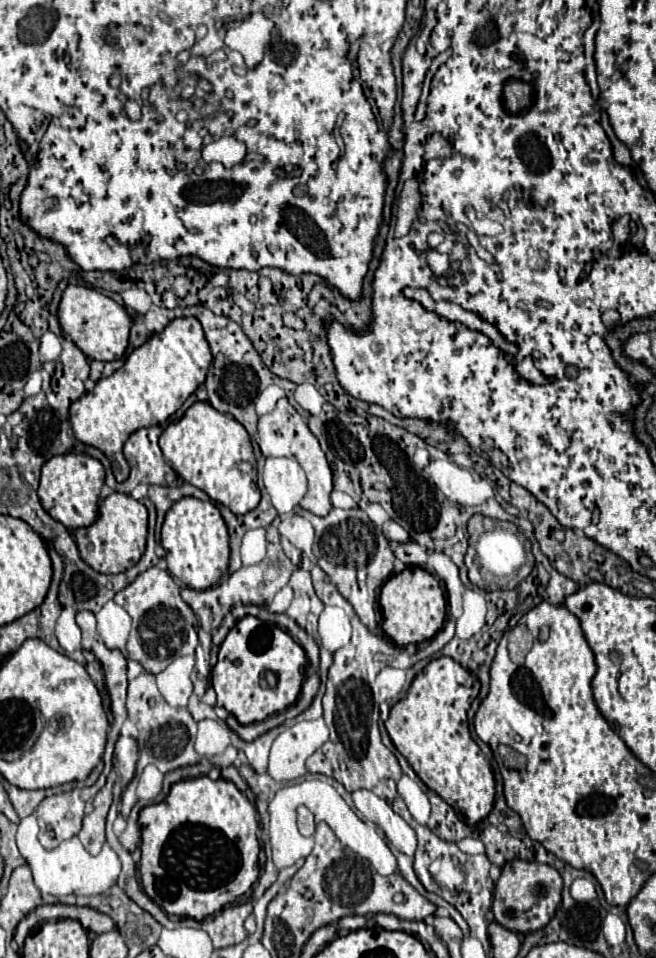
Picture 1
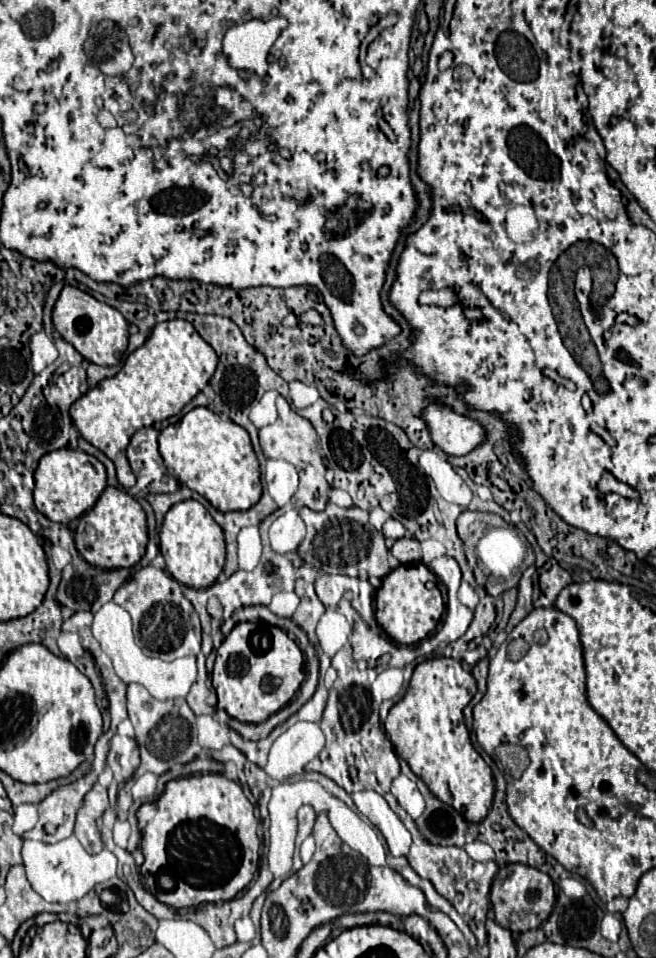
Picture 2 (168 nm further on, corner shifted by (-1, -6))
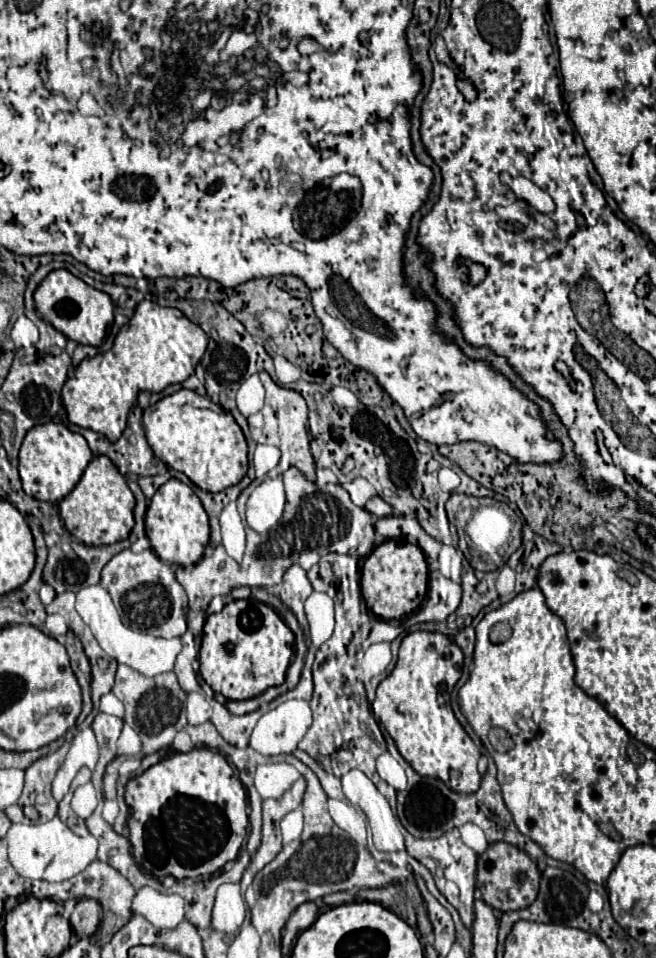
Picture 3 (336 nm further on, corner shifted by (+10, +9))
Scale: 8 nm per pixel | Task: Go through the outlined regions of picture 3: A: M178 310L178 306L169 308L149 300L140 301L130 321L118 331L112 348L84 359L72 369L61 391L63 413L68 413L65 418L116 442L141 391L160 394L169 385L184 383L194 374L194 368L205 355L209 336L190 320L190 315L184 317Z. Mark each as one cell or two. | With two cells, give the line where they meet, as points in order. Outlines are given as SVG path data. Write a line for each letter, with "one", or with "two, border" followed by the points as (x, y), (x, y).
A: one

